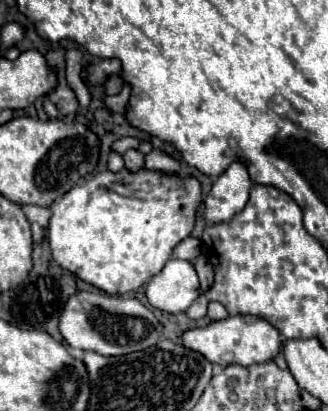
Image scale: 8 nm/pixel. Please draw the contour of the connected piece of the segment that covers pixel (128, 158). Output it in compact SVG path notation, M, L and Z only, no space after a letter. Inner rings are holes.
M129 149L129 151L123 155L123 159L125 159L125 167L127 167L129 171L139 171L139 169L145 167L145 157L143 157L139 151L135 151L135 149Z

